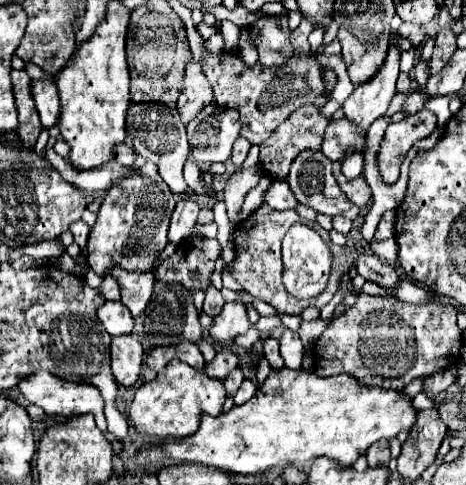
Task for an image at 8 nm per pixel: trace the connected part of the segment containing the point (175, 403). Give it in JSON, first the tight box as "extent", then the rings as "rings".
{"extent":[130,359,224,441],"rings":[[[172,359],[172,363],[164,367],[160,377],[138,387],[130,407],[130,423],[138,435],[146,435],[158,441],[164,441],[168,437],[182,439],[198,431],[202,413],[212,417],[220,415],[224,399],[224,383],[216,383],[216,379],[208,379],[202,371],[192,371],[192,367],[188,367],[186,363]]]}

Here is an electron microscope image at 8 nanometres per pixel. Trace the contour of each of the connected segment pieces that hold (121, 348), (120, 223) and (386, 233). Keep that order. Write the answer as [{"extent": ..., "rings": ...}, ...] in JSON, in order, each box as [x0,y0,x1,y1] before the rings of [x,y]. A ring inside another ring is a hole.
[{"extent":[110,335,144,387],"rings":[[[134,335],[114,337],[110,357],[112,357],[112,375],[116,383],[130,387],[140,379],[144,351]]]},{"extent":[88,177,176,275],"rings":[[[124,177],[108,189],[98,219],[88,235],[88,265],[94,273],[106,275],[112,267],[128,271],[152,271],[152,263],[166,247],[168,223],[176,197],[160,177]]]},{"extent":[374,211,396,241],"rings":[[[386,211],[376,229],[374,241],[386,241],[386,239],[394,237],[394,223],[396,223],[396,211]]]}]

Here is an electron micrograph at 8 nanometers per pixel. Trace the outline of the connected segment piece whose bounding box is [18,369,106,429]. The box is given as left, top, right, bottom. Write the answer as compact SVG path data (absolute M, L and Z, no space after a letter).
M44 369L40 371L32 371L24 377L20 377L18 383L20 393L24 395L24 399L28 403L34 403L38 407L42 407L48 415L58 415L58 417L74 417L74 415L82 415L82 413L92 413L96 417L96 423L100 429L106 429L106 421L104 421L104 401L102 395L96 387L88 385L88 383L74 383L74 381L66 381L60 379Z

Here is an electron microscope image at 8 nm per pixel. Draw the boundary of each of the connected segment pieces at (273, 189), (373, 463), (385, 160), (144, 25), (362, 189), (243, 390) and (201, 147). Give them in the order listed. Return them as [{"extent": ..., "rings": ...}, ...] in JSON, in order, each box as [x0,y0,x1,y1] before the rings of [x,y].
[{"extent":[264,181,298,211],"rings":[[[284,181],[284,183],[270,183],[270,189],[268,193],[264,195],[264,201],[276,209],[276,211],[284,211],[284,209],[296,209],[298,207],[298,201],[296,197],[292,195],[292,189],[290,185]]]},{"extent":[366,441,390,469],"rings":[[[388,441],[374,443],[374,445],[368,449],[366,457],[368,457],[368,465],[370,465],[370,469],[388,465],[388,461],[390,461],[390,443],[388,443]]]},{"extent":[378,111,436,185],"rings":[[[420,111],[420,115],[412,115],[412,119],[404,119],[400,123],[392,123],[386,129],[382,151],[378,155],[378,169],[386,185],[394,185],[400,175],[400,165],[410,151],[410,147],[428,137],[436,127],[436,115],[430,111]]]},{"extent":[126,7,190,109],"rings":[[[134,7],[128,23],[126,59],[132,75],[132,101],[134,103],[162,103],[176,109],[182,93],[182,79],[190,59],[190,45],[186,27],[176,13],[152,13],[146,7]]]},{"extent":[336,171,372,209],"rings":[[[340,171],[340,173],[336,175],[336,179],[338,179],[340,189],[346,193],[346,197],[348,197],[354,205],[358,205],[360,209],[364,209],[364,207],[370,205],[372,191],[370,191],[370,187],[368,187],[364,175],[358,175],[356,179],[348,179],[348,177],[344,177],[342,171]]]},{"extent":[234,379,256,405],"rings":[[[246,379],[246,381],[242,383],[242,387],[238,389],[238,393],[234,395],[234,405],[242,405],[242,403],[246,403],[248,399],[252,399],[254,393],[256,393],[256,385],[254,385],[250,379]]]},{"extent":[186,105,240,165],"rings":[[[210,105],[186,129],[188,129],[188,141],[194,161],[208,165],[214,161],[226,161],[230,157],[232,145],[240,137],[240,119],[236,111],[222,111],[218,105]]]}]

